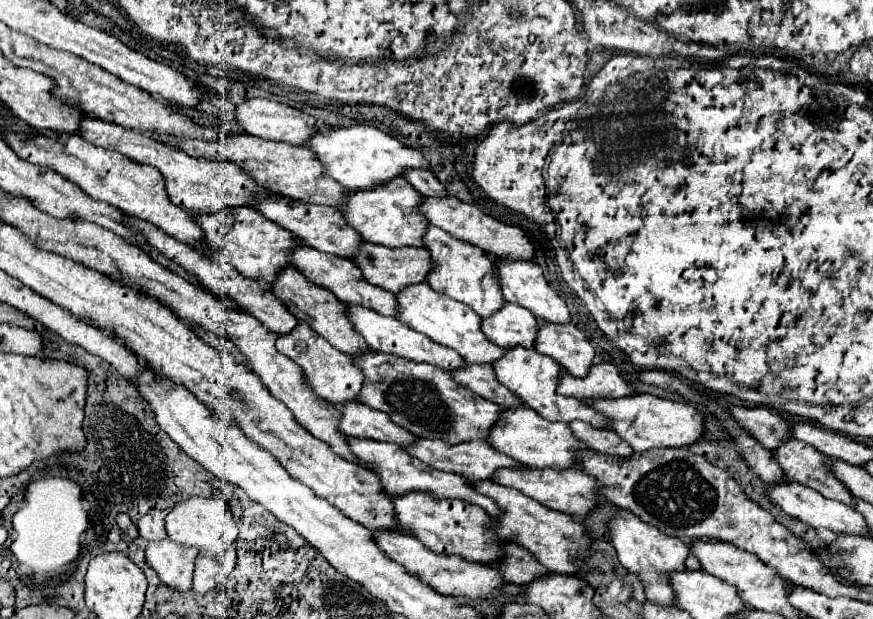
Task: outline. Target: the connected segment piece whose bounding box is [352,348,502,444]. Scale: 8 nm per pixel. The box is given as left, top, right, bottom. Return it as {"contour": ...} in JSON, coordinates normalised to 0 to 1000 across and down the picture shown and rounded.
{"contour":[[[426,562],[403,572],[405,591],[417,604],[410,646],[424,659],[442,666],[449,682],[465,691],[474,704],[506,708],[515,717],[536,711],[554,711],[559,691],[570,679],[573,656],[522,620],[511,598],[486,585],[470,585],[451,572],[438,572]]]}

